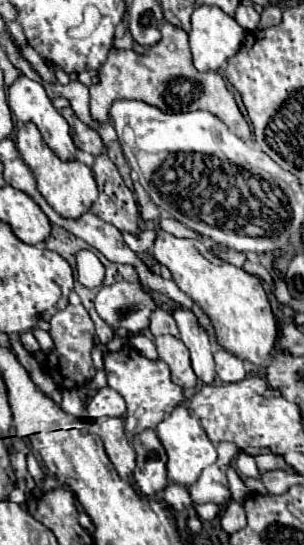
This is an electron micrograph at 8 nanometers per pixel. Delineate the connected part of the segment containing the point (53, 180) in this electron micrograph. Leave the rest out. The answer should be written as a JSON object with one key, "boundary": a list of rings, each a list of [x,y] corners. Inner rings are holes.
{"boundary":[[[24,122],[18,132],[16,132],[16,148],[22,156],[22,160],[30,166],[30,170],[36,176],[38,190],[46,198],[46,202],[66,218],[78,218],[80,214],[88,212],[88,208],[96,202],[98,198],[98,186],[94,180],[92,170],[80,162],[80,160],[60,160],[54,150],[44,142],[40,130],[36,128],[34,122]]]}

